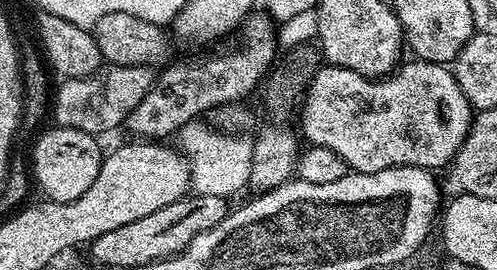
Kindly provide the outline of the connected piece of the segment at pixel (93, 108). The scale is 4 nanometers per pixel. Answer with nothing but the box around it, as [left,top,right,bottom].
[50,64,154,134]

